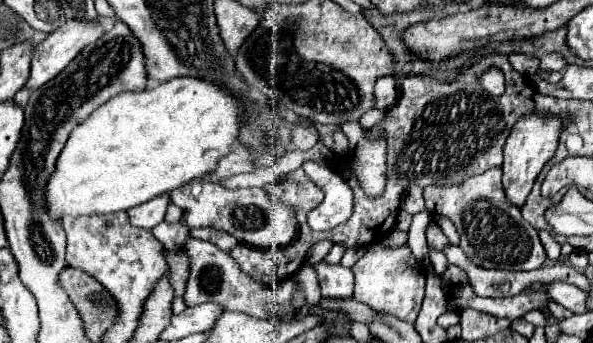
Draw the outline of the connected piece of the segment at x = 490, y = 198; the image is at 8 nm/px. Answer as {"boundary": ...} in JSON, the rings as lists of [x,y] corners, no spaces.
{"boundary":[[[491,167],[481,175],[473,175],[459,185],[425,187],[425,207],[437,215],[445,215],[461,235],[461,249],[467,259],[485,269],[533,271],[543,267],[547,255],[537,231],[523,219],[521,209],[507,201],[501,183],[501,167]]]}

